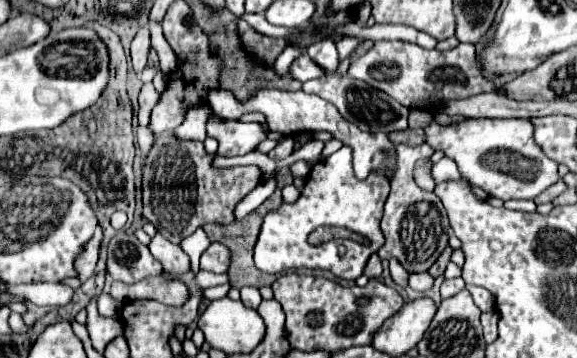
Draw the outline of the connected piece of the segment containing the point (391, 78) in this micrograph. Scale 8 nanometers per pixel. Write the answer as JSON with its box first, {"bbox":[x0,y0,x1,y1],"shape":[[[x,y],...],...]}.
{"bbox":[348,41,502,107],"shape":[[[376,41],[366,55],[352,61],[348,73],[392,95],[406,107],[430,99],[466,99],[486,91],[502,95],[502,87],[494,85],[494,77],[486,77],[480,71],[480,65],[476,63],[476,47],[472,43],[460,43],[452,51],[428,51],[406,41]]]}

